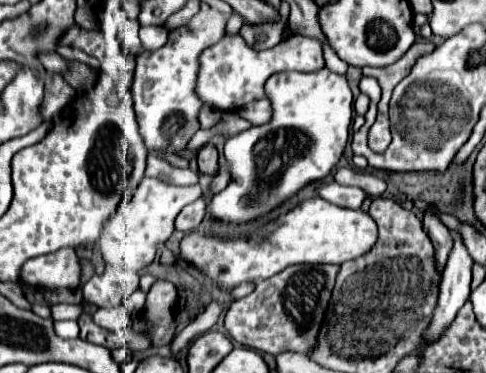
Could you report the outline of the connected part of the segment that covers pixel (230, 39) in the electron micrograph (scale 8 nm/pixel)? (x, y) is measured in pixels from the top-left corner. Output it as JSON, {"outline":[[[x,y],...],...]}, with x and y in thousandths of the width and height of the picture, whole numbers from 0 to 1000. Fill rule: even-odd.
{"outline":[[[463,91],[459,107],[414,145],[414,193],[405,220],[405,252],[422,279],[451,295],[492,295],[512,273],[549,263],[545,220],[558,198],[611,188],[611,193],[652,193],[669,182],[665,129],[652,102],[623,102],[599,91],[591,107],[578,107],[570,123],[549,134],[521,134],[508,123],[496,91]]]}

